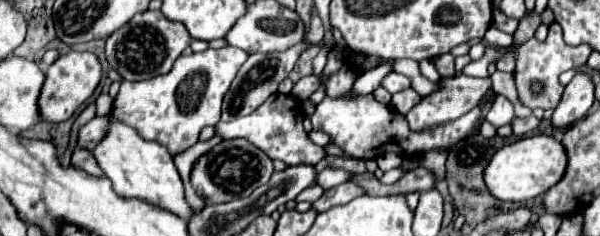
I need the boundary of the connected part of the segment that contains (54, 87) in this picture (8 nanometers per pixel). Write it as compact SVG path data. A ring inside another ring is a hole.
M68 52L60 56L48 70L46 70L46 82L40 90L40 118L58 124L68 120L96 90L98 82L102 78L102 66L92 52Z

